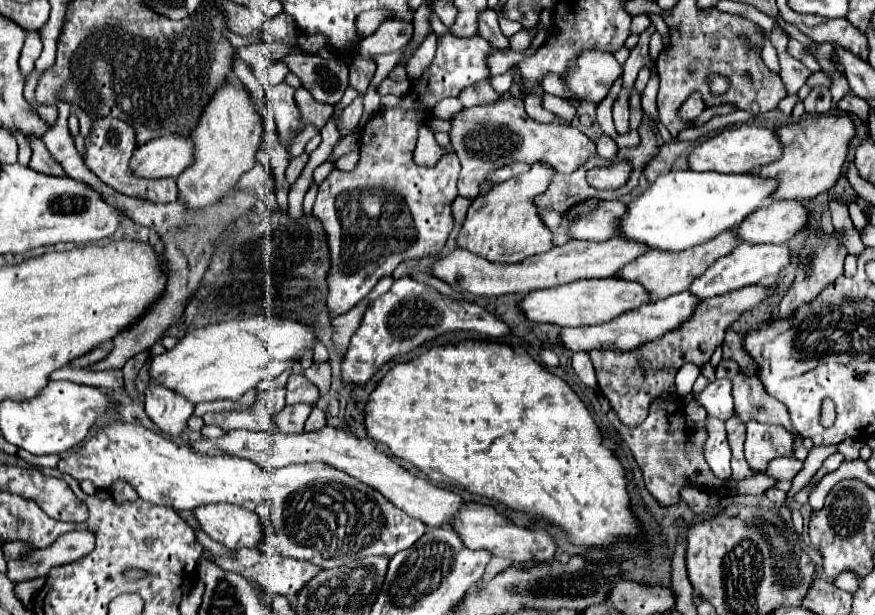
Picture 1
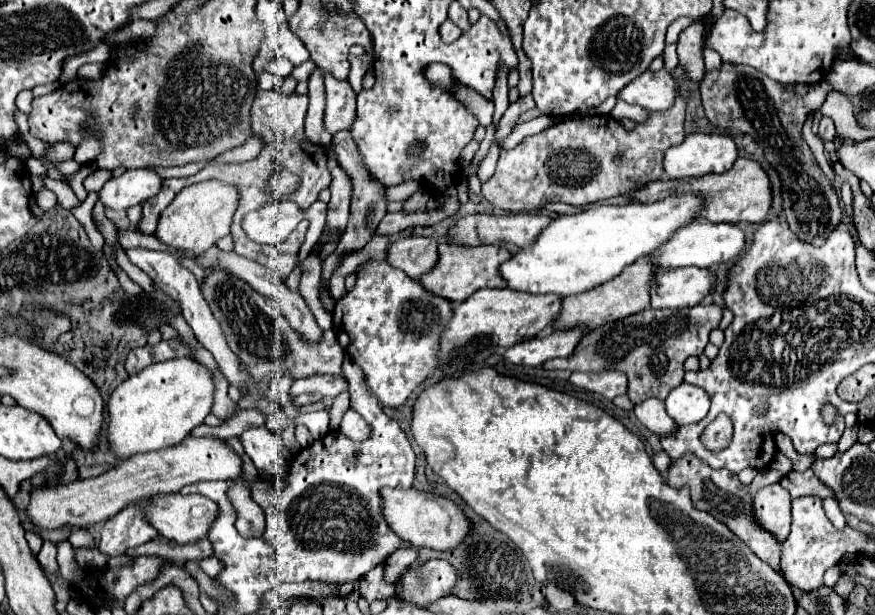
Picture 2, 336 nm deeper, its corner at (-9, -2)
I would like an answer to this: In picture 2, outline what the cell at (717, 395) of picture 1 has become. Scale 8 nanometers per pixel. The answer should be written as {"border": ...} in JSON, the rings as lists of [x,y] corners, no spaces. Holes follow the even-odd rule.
{"border":[[[683,382],[675,390],[671,390],[665,400],[665,406],[667,414],[671,414],[671,418],[675,418],[679,426],[695,424],[703,420],[709,412],[709,394],[699,386]]]}

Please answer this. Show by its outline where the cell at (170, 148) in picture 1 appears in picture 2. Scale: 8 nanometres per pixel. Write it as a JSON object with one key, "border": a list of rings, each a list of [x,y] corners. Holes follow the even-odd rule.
{"border":[[[149,168],[127,170],[123,176],[105,182],[105,186],[99,192],[99,200],[105,208],[127,210],[155,196],[161,190],[161,182],[163,180]]]}

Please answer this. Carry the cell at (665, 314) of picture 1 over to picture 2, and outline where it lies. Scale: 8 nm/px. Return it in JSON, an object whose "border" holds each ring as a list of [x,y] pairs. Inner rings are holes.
{"border":[[[563,330],[563,332],[551,332],[547,336],[535,336],[529,340],[523,340],[511,350],[503,354],[505,362],[509,364],[521,364],[521,366],[541,366],[545,360],[551,358],[567,358],[571,350],[577,346],[579,338],[587,334],[587,330]]]}

